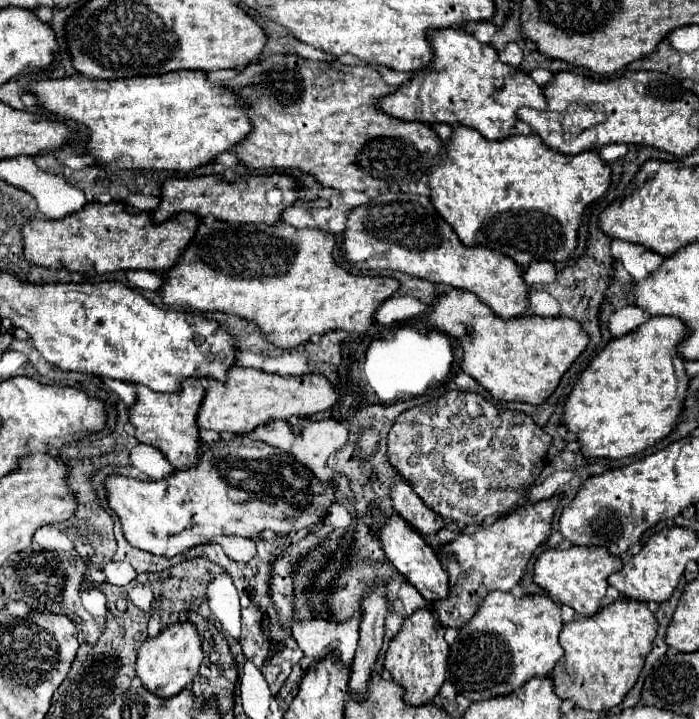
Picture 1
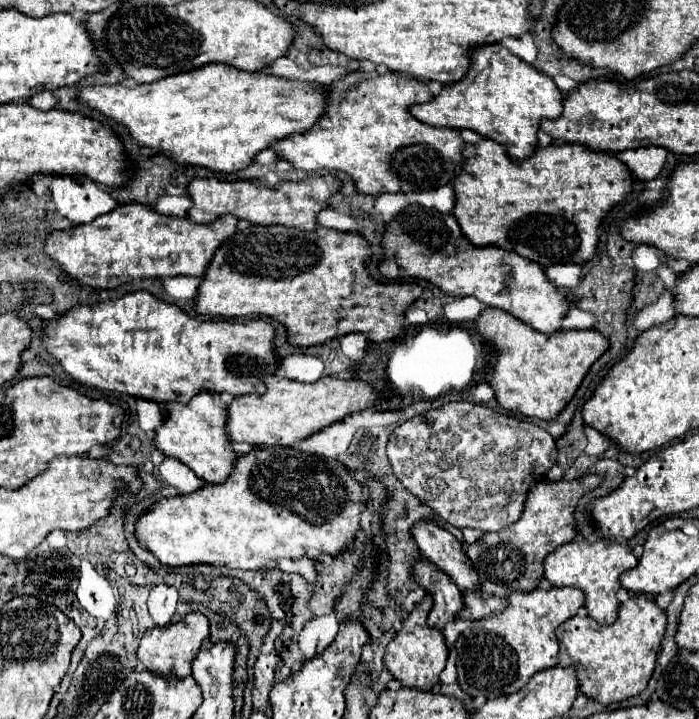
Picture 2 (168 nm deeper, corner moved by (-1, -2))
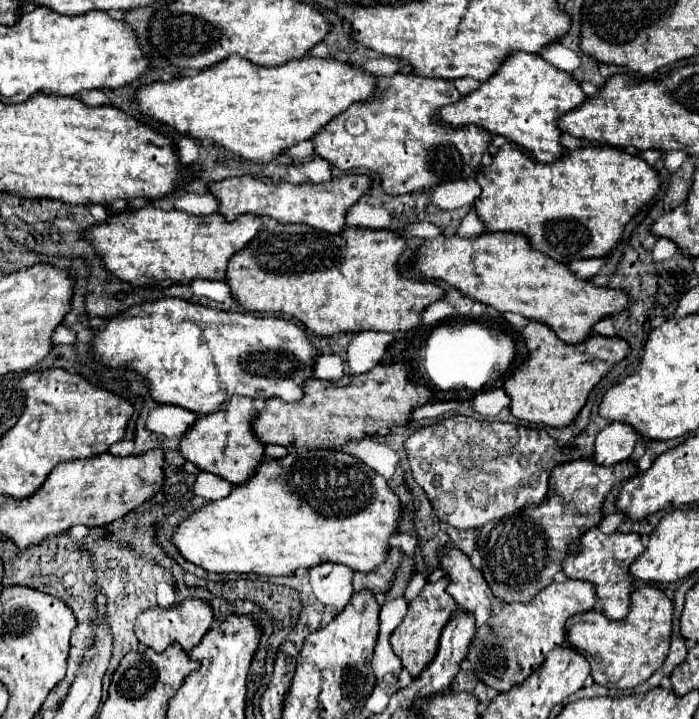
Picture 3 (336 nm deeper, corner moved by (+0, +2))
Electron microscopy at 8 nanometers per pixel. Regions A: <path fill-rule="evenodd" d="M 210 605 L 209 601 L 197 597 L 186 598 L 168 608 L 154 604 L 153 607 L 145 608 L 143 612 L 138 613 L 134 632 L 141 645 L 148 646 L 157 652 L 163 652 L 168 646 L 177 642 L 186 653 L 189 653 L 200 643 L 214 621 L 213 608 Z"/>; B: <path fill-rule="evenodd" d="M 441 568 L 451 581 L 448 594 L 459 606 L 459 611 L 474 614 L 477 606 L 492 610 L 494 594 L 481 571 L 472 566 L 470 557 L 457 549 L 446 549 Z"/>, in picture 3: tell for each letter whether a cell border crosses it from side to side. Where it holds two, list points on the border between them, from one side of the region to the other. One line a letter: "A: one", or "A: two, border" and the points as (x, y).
A: one
B: one

